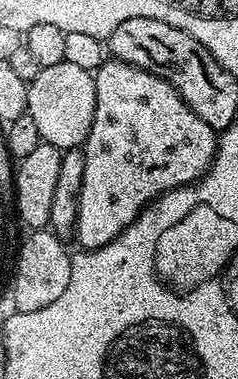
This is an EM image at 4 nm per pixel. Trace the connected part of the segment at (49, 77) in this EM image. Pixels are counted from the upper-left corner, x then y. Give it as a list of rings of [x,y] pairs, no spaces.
[[[60,63],[40,68],[38,76],[27,83],[27,114],[35,121],[42,143],[55,145],[63,153],[80,148],[91,133],[91,123],[95,121],[95,81],[94,72],[79,65]]]

